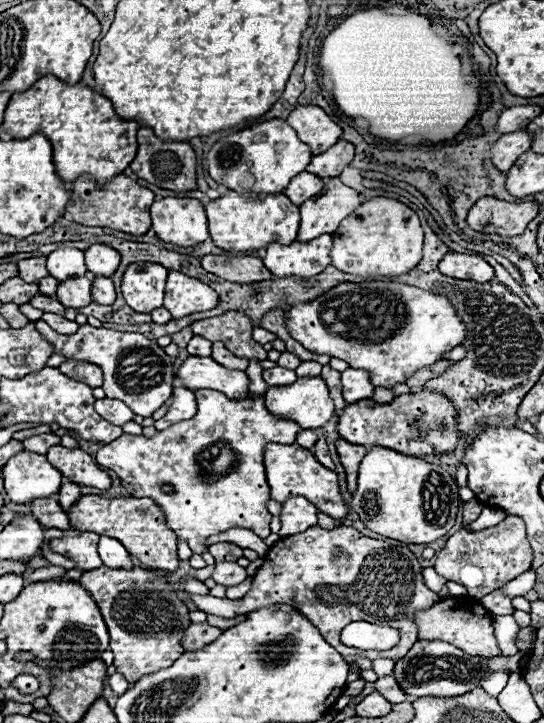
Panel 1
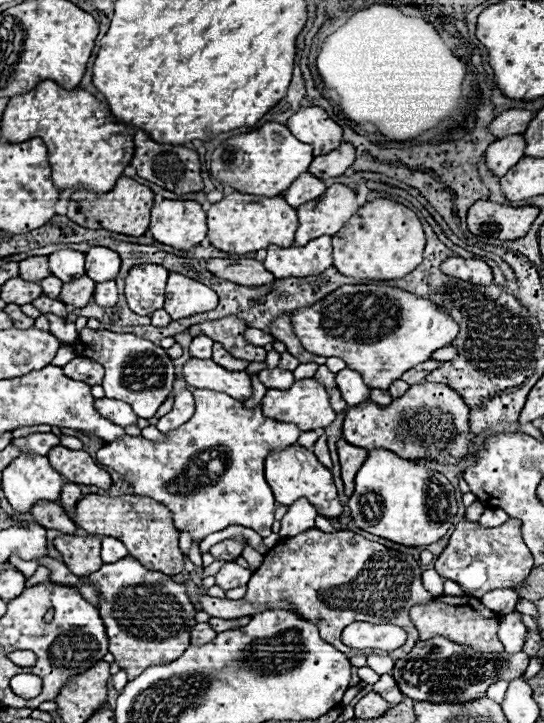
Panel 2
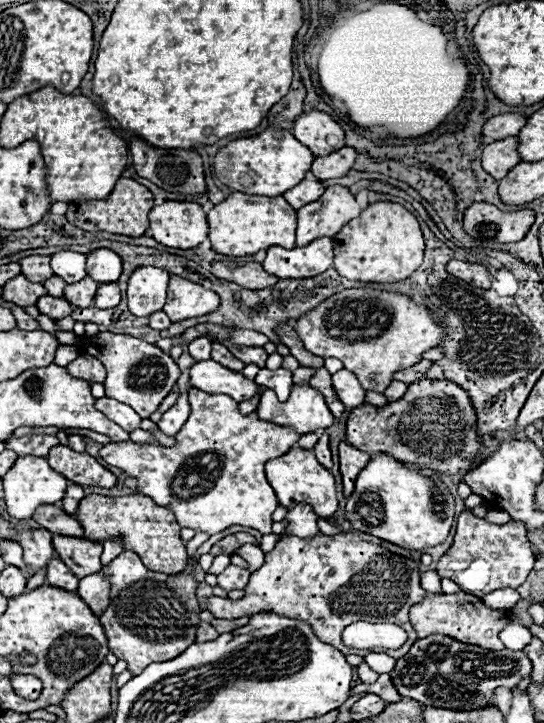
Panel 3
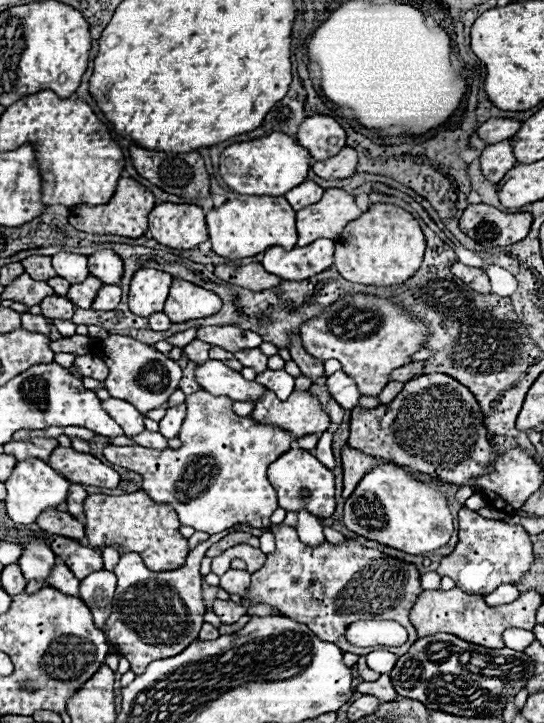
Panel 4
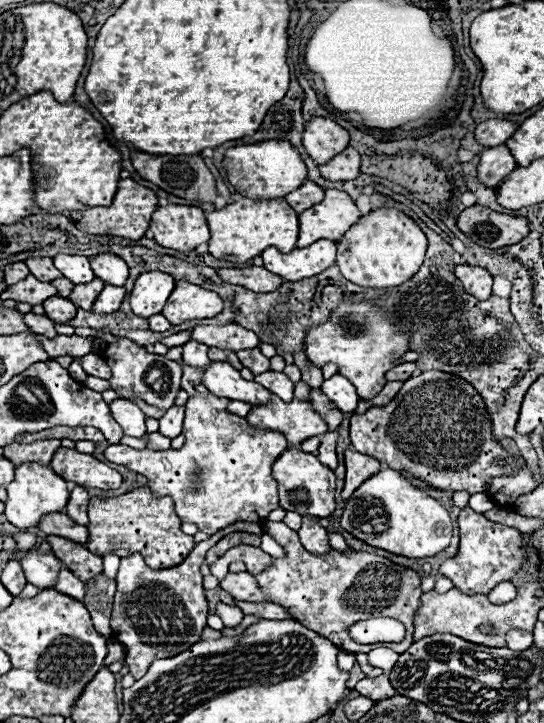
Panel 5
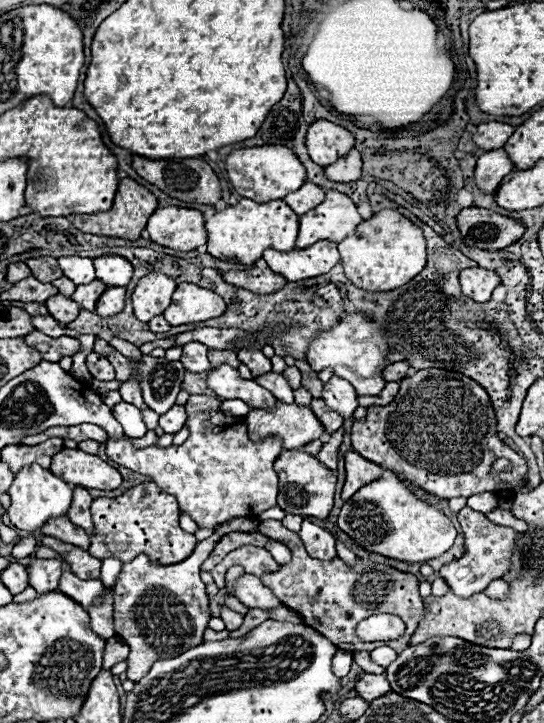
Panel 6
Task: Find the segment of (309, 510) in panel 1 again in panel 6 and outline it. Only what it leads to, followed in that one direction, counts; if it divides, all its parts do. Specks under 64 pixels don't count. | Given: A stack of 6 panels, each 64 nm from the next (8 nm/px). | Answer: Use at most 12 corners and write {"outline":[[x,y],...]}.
{"outline":[[304,520],[300,538],[312,558],[336,556],[334,536]]}

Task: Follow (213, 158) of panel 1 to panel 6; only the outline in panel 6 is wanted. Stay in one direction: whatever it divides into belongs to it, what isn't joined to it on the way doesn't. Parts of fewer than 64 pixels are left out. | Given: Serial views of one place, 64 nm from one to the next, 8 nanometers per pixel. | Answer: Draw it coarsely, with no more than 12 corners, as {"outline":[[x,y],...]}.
{"outline":[[280,144],[226,158],[236,192],[280,200],[306,182],[304,164]]}

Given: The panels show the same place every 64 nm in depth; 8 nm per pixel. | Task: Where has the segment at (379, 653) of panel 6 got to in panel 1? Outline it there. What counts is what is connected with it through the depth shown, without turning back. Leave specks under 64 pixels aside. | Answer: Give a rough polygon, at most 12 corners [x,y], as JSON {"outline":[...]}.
{"outline":[[378,658],[372,662],[378,676],[394,670],[394,660]]}

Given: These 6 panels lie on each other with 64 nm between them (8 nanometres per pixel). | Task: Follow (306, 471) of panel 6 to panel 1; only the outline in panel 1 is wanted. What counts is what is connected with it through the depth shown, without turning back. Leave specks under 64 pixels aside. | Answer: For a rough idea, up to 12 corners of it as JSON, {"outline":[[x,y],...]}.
{"outline":[[266,444],[270,498],[344,518],[338,474],[298,444]]}

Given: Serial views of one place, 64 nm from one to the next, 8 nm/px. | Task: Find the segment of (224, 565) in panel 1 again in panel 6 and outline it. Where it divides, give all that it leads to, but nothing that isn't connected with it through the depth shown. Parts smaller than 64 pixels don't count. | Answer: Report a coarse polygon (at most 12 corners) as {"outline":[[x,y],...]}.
{"outline":[[242,574],[234,596],[260,610],[282,606],[260,578]]}

